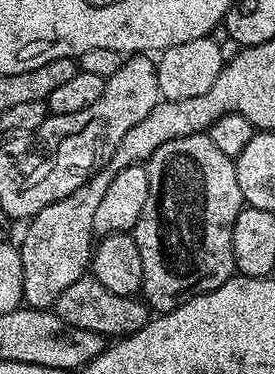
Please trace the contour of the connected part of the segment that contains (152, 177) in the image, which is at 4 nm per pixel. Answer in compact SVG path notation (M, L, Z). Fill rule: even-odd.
M206 132L164 142L164 146L151 154L146 173L148 202L144 202L144 210L132 235L136 246L140 246L140 262L144 262L141 295L155 313L165 314L200 294L216 290L216 286L228 282L235 275L232 226L242 212L244 201L240 194L240 182L236 182L234 160L223 154Z

